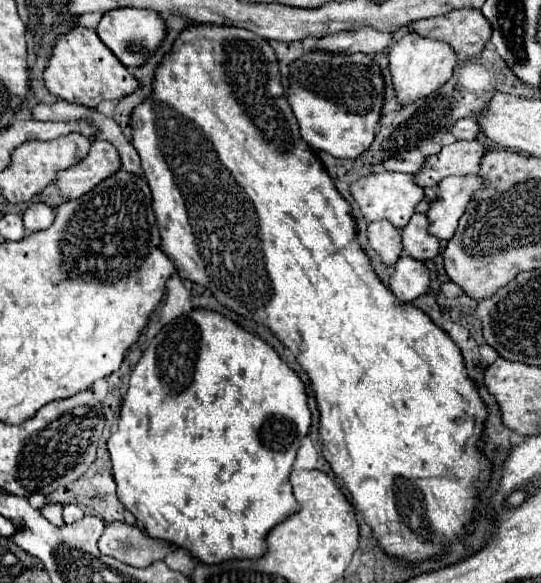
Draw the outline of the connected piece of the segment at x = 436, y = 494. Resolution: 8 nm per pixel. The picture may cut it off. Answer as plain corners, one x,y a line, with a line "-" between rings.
198,24
188,26
180,32
174,42
174,52
166,54
162,64
156,68
152,98
144,100
132,114
134,148
142,158
142,170
152,190
152,206
156,222
162,236
162,252
174,262
180,278
190,280
208,288
214,298
228,306
232,312
250,318
258,324
270,328
276,338
292,350
296,362
308,374
318,410
320,424
318,432
322,438
322,456
328,460
332,472
342,480
344,488
352,496
352,504
360,510
366,524
372,528
374,538
380,548
398,558
404,564
420,564
432,556
442,556
456,538
466,534
466,526
474,520
474,510
478,506
478,482
488,482
492,474
492,464
480,452
478,442
482,442
484,420
488,416
488,406
478,394
478,388
466,374
466,366
460,348
452,338
440,330
422,310
412,304
398,302
398,298
380,282
374,274
368,256
356,240
356,226
352,220
350,204
338,194
334,182
322,168
320,160
310,152
308,144
300,138
296,118
292,116
290,104
284,98
284,88
278,74
278,60
270,44
252,34
250,30
236,26
214,26

